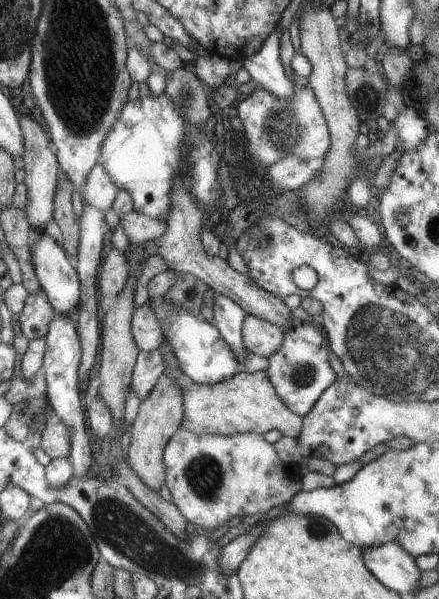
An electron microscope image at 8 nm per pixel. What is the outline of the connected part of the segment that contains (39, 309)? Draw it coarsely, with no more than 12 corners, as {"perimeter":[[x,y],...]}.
{"perimeter":[[40,288],[18,314],[27,340],[45,335],[54,311]]}

